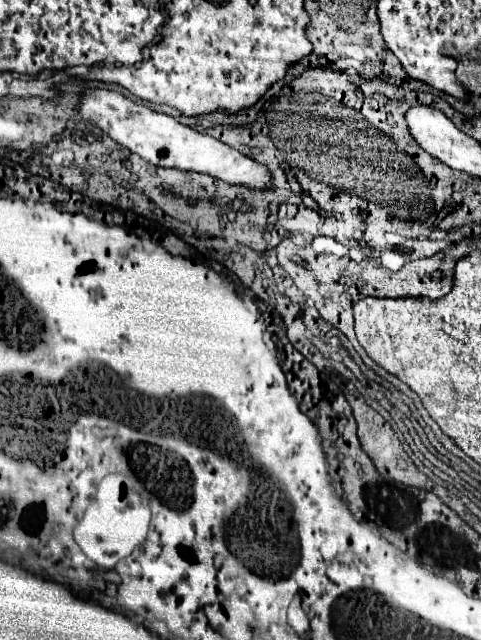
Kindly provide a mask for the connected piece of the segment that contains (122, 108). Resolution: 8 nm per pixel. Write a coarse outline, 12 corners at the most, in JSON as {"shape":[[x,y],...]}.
{"shape":[[122,93],[78,111],[158,167],[272,189],[266,165]]}

